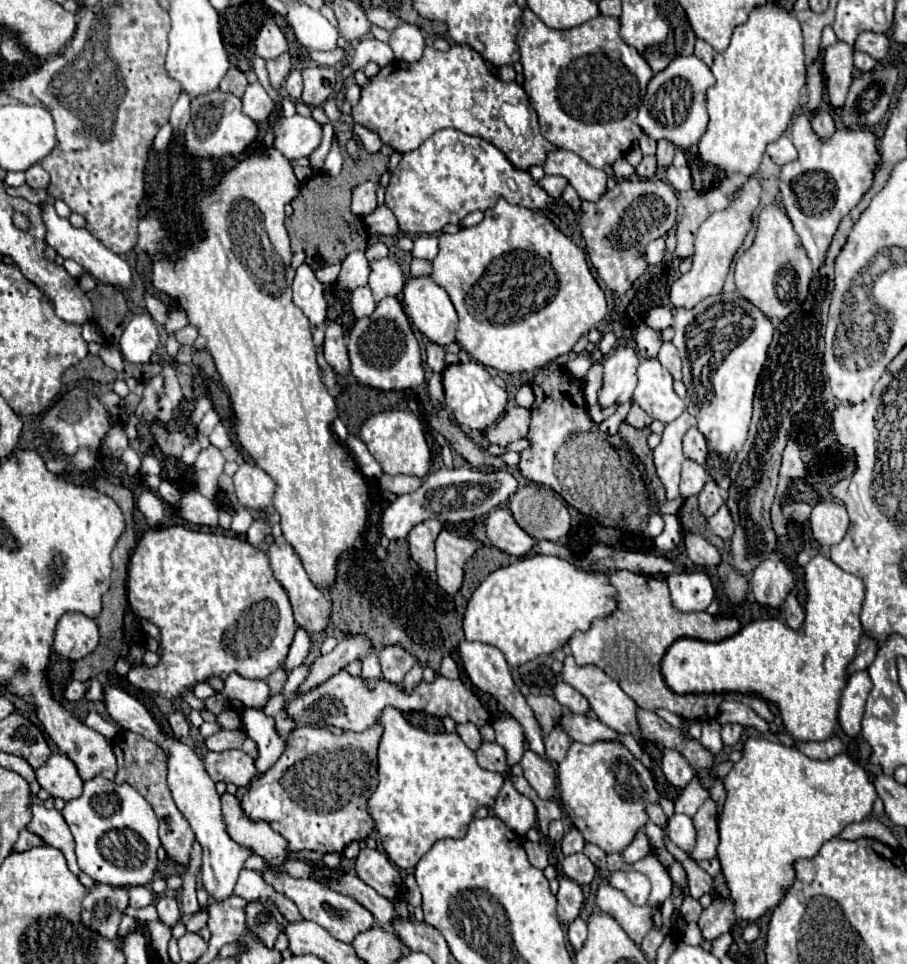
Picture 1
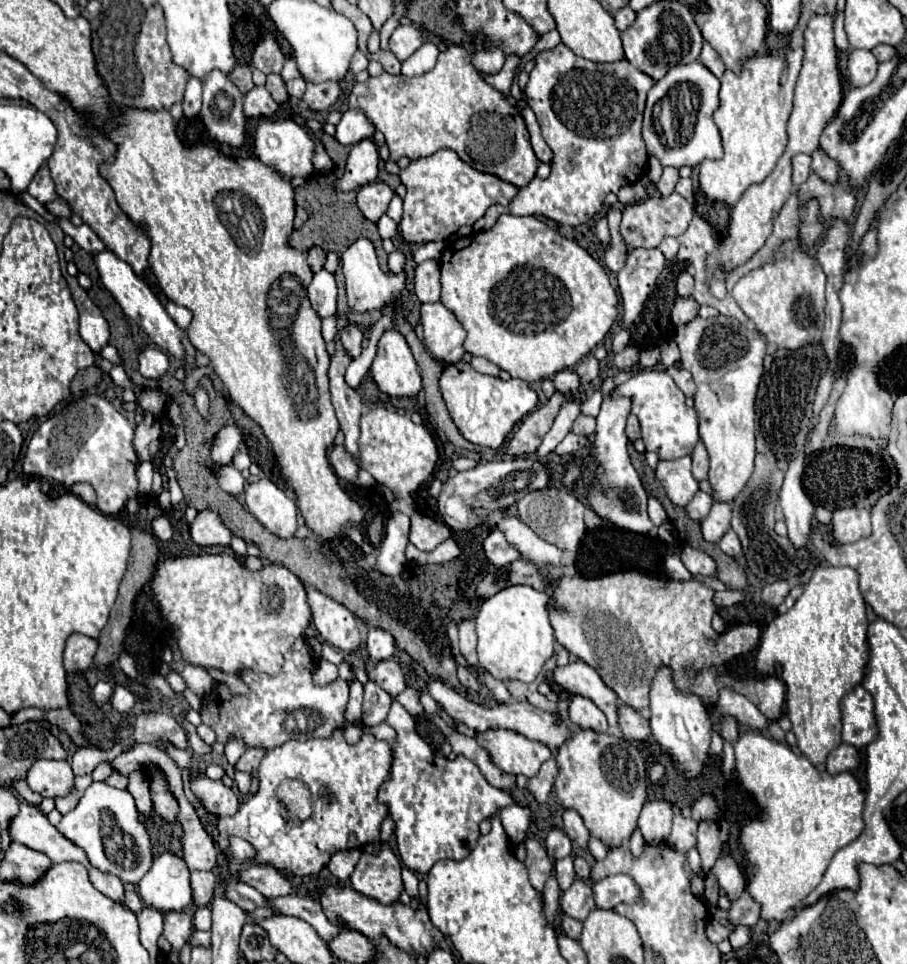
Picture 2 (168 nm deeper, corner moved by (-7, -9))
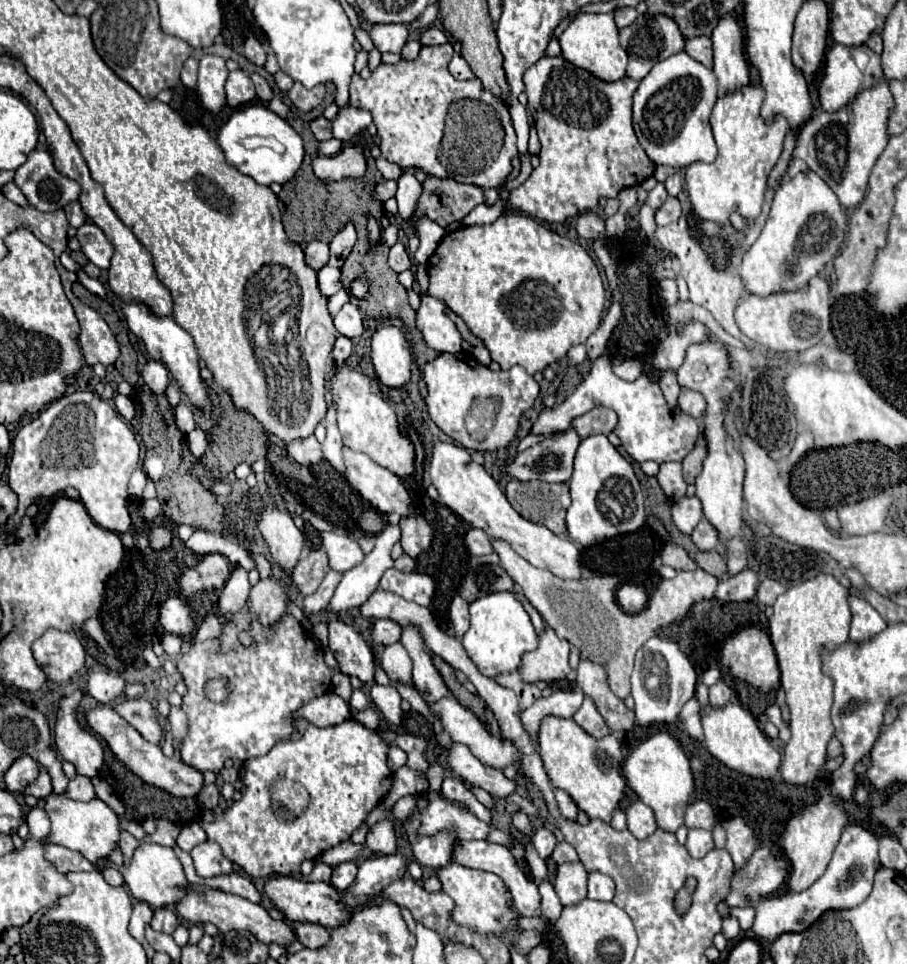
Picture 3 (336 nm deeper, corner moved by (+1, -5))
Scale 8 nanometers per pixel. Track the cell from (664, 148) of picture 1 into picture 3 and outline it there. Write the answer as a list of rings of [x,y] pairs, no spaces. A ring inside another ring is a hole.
[[[659,182],[651,192],[649,192],[649,198],[647,198],[647,204],[653,208],[653,210],[659,210],[663,200],[667,200],[667,190],[663,186],[663,182]]]

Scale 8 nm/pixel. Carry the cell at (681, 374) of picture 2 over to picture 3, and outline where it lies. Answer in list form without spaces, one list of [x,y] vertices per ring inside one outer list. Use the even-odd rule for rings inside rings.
[[[681,388],[681,394],[679,394],[679,408],[683,412],[687,412],[691,418],[699,420],[705,416],[705,398],[699,394],[699,392],[693,392],[689,388]]]

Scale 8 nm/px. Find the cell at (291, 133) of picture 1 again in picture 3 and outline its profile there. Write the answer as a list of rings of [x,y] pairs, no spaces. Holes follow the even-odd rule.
[[[251,104],[235,110],[233,116],[219,128],[217,144],[225,152],[227,164],[235,166],[241,174],[247,174],[265,186],[291,180],[303,162],[301,136],[281,116],[261,104]]]

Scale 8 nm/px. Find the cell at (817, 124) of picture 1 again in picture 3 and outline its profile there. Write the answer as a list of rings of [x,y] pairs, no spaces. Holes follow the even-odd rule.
[[[797,174],[775,192],[769,218],[755,244],[743,254],[739,276],[747,294],[771,296],[775,292],[805,292],[813,276],[819,276],[839,254],[847,236],[847,214],[835,192],[815,174]]]

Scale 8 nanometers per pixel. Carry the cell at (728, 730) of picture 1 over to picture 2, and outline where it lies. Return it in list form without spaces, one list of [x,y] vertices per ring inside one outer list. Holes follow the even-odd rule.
[[[725,718],[725,720],[723,720],[721,736],[723,736],[725,742],[733,744],[733,742],[739,738],[739,732],[741,732],[741,728],[739,728],[739,724],[737,724],[733,718]]]

